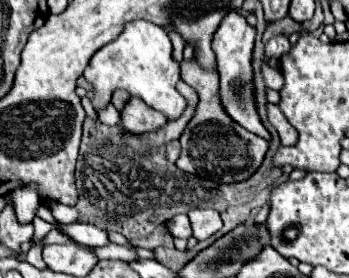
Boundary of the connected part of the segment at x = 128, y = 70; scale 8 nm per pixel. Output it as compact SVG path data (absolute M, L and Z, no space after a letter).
M148 20L128 22L116 40L108 42L92 56L84 70L84 78L92 84L92 106L98 112L108 106L114 90L128 90L130 96L142 98L168 120L180 118L186 108L184 96L176 90L176 82L180 80L180 62L172 58L172 42L164 28Z

